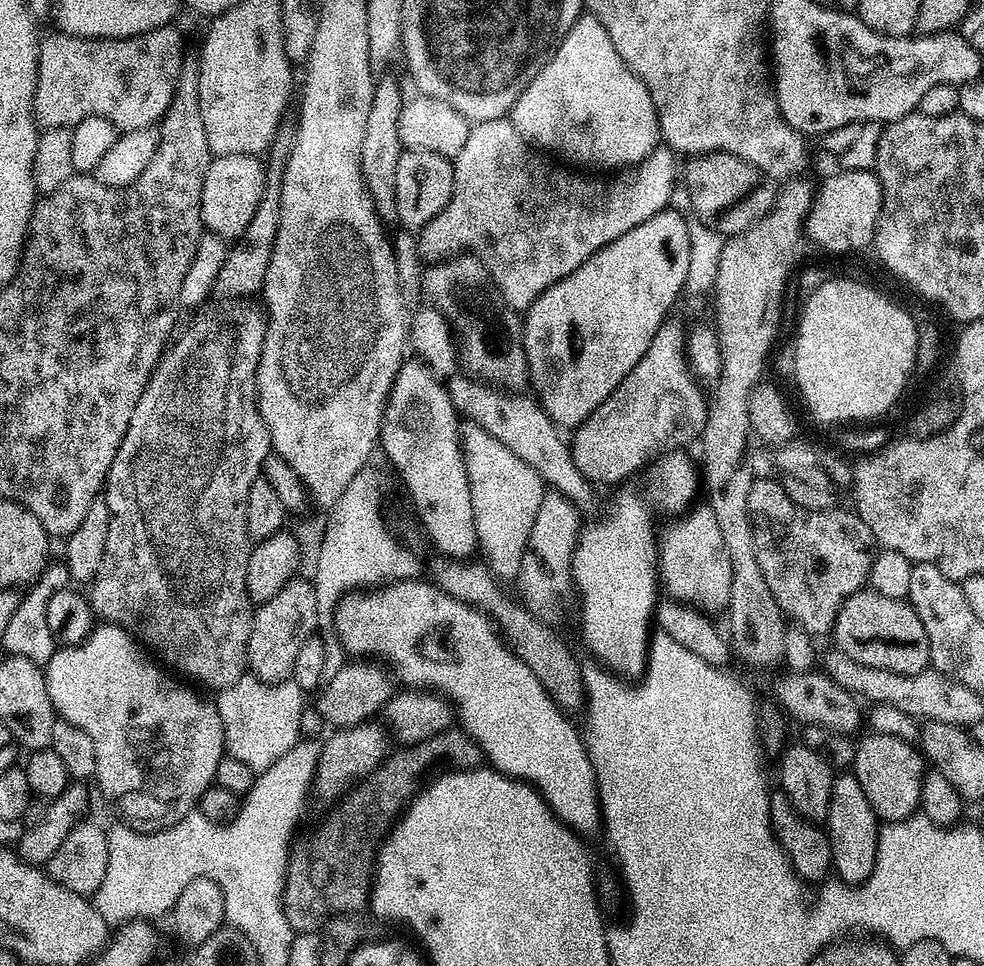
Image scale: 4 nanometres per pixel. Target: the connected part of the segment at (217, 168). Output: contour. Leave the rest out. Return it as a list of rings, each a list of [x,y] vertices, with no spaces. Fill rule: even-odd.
[[[255,156],[220,158],[208,170],[202,196],[202,218],[205,229],[225,242],[236,242],[248,231],[250,222],[260,210],[266,179],[261,161]]]

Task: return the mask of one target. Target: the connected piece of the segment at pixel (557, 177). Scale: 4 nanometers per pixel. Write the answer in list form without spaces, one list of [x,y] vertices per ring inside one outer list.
[[[507,119],[486,120],[477,123],[473,127],[472,134],[462,154],[455,157],[454,160],[456,181],[452,191],[452,201],[448,203],[448,207],[442,210],[442,214],[438,214],[438,218],[434,218],[426,227],[421,228],[418,233],[420,252],[428,259],[428,262],[443,262],[451,257],[461,255],[462,250],[465,253],[478,257],[486,265],[493,282],[496,283],[496,291],[499,292],[500,296],[511,308],[517,310],[527,310],[547,288],[554,286],[562,278],[569,276],[574,270],[578,270],[578,266],[582,266],[582,262],[586,262],[586,258],[590,258],[598,250],[605,248],[610,242],[622,238],[622,234],[634,230],[634,226],[646,222],[654,214],[665,211],[669,207],[672,192],[678,187],[678,172],[676,176],[676,160],[678,160],[678,156],[677,153],[667,146],[658,146],[647,159],[643,160],[635,169],[634,175],[636,177],[633,180],[612,180],[616,178],[591,180],[588,177],[591,175],[581,174],[579,171],[573,170],[568,166],[561,166],[559,163],[556,163],[557,165],[551,164],[550,161],[543,160],[539,155],[543,156],[539,151],[534,150],[533,145],[522,138],[522,134],[518,134],[518,130]]]

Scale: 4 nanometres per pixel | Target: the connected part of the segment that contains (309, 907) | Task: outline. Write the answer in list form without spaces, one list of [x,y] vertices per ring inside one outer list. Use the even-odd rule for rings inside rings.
[[[456,726],[434,734],[434,738],[426,738],[426,742],[409,744],[396,751],[355,788],[345,792],[333,807],[337,808],[300,845],[297,843],[291,849],[284,874],[283,901],[286,918],[296,932],[319,929],[329,914],[356,914],[359,908],[369,907],[374,875],[372,832],[383,833],[400,819],[412,797],[429,779],[428,771],[439,760],[444,770],[479,768],[486,760],[476,739]]]

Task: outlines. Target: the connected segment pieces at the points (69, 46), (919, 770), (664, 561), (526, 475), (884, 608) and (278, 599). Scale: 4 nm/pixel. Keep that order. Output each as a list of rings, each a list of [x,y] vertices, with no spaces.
[[[176,26],[156,28],[141,36],[132,36],[129,40],[93,42],[75,40],[63,34],[55,35],[45,39],[40,46],[34,114],[41,133],[68,134],[89,120],[104,120],[120,134],[144,132],[147,128],[155,129],[167,117],[186,59],[184,40]]]
[[[869,731],[867,735],[856,740],[851,771],[856,773],[876,817],[884,822],[904,820],[920,808],[920,784],[924,780],[926,761],[915,743],[881,732]]]
[[[692,506],[677,518],[673,524],[668,524],[658,536],[658,576],[669,597],[682,604],[703,610],[708,614],[727,609],[732,585],[732,567],[730,554],[726,550],[726,542],[722,538],[722,530],[718,526],[718,518],[714,518],[714,510],[707,506],[696,508]]]
[[[468,422],[463,425],[462,428],[462,447],[464,449],[464,465],[466,466],[466,474],[468,475],[468,481],[470,482],[470,506],[474,506],[474,518],[476,519],[476,538],[482,545],[482,552],[484,548],[483,559],[488,565],[488,569],[491,570],[492,575],[499,578],[501,581],[507,582],[507,580],[515,581],[519,577],[522,570],[522,554],[526,554],[526,546],[530,542],[530,530],[534,530],[534,518],[538,518],[538,508],[542,506],[542,498],[546,491],[546,485],[543,478],[539,476],[535,470],[530,466],[526,466],[526,462],[522,462],[522,458],[518,458],[518,454],[514,454],[506,446],[502,446],[502,442],[498,442],[498,438],[494,438],[482,430],[482,426]]]
[[[861,590],[854,593],[838,610],[836,624],[830,633],[831,639],[836,639],[835,647],[854,662],[862,666],[874,666],[878,670],[894,670],[894,674],[918,674],[923,668],[929,667],[932,655],[928,645],[926,626],[922,618],[912,609],[907,600],[886,598],[886,594],[878,594],[871,590]]]
[[[311,579],[292,580],[274,598],[259,605],[252,613],[252,633],[248,643],[248,666],[250,672],[266,684],[282,683],[294,670],[294,658],[306,638],[318,628],[318,598],[316,586]]]

